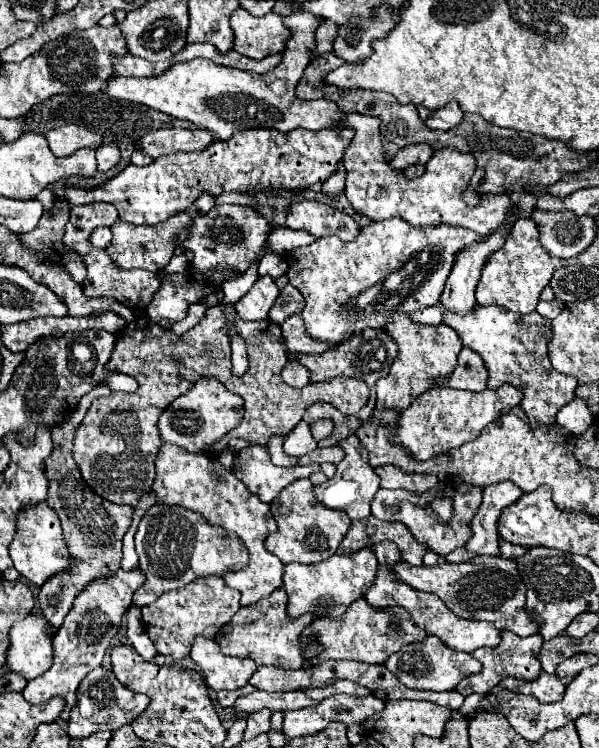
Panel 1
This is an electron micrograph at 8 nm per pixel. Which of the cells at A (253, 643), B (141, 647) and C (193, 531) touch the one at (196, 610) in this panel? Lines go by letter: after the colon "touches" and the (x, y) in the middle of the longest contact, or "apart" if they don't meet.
A: touches (228, 622)
B: touches (147, 631)
C: touches (181, 587)

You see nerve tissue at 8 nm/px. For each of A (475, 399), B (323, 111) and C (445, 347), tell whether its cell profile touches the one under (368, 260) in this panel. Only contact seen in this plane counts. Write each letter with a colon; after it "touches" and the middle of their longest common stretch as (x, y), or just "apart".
A: apart
B: apart
C: touches (393, 315)

